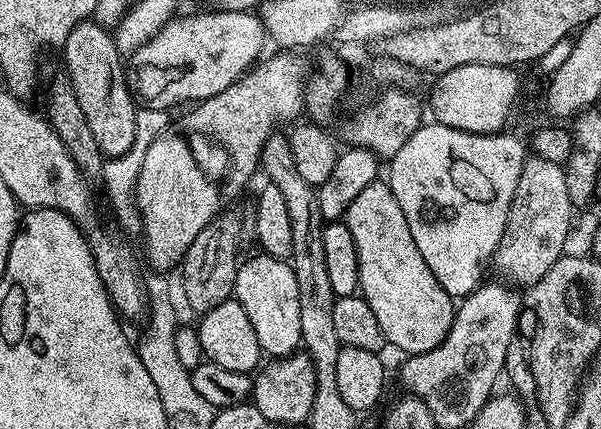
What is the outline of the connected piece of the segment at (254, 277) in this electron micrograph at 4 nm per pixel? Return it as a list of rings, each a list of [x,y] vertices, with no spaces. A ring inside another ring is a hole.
[[[256,253],[253,259],[248,259],[245,263],[243,260],[236,268],[236,290],[234,297],[242,305],[242,309],[246,309],[246,317],[250,317],[250,325],[254,325],[254,333],[258,336],[258,345],[265,356],[271,357],[272,359],[282,359],[285,355],[293,354],[301,346],[300,334],[302,333],[302,324],[298,318],[298,309],[300,308],[298,305],[298,281],[294,277],[294,269],[288,259],[276,259],[272,255]]]

